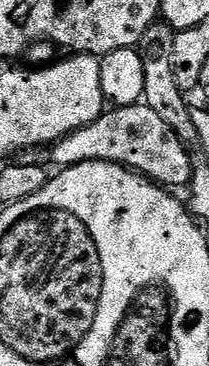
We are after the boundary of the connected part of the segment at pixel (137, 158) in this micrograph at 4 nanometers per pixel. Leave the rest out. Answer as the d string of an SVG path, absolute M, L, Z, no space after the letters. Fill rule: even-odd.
M146 104L108 109L93 124L54 143L49 153L59 168L82 162L117 162L164 188L187 188L191 184L191 153L177 132L173 132L173 128L169 128L169 124Z

